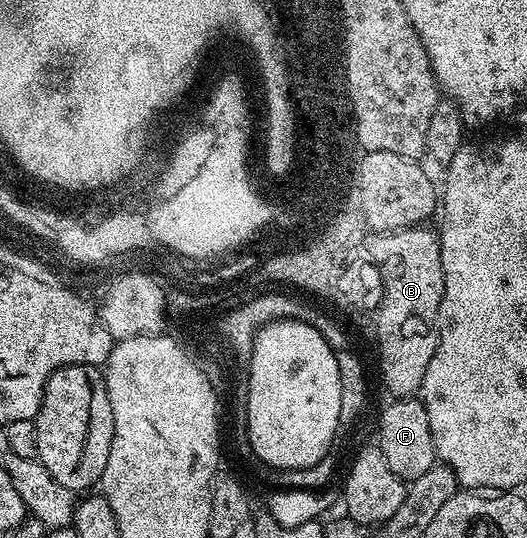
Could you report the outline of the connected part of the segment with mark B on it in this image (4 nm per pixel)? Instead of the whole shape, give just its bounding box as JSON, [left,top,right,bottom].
[367,225,443,399]

